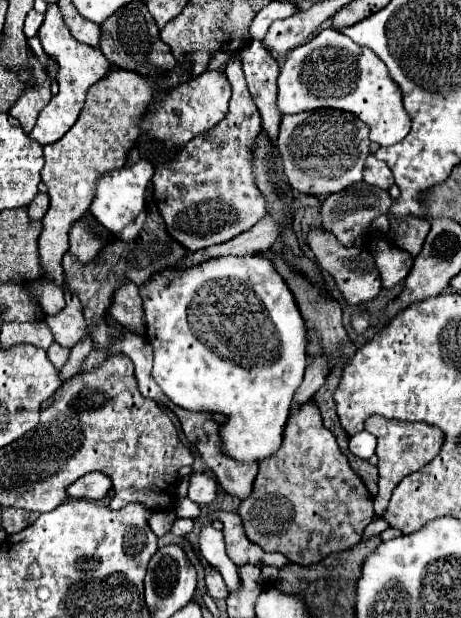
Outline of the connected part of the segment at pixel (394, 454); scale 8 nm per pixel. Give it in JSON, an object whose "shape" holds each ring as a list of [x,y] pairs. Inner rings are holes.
{"shape":[[[373,415],[367,419],[365,429],[377,437],[377,457],[379,457],[379,493],[375,497],[375,513],[377,517],[383,515],[393,489],[397,483],[413,473],[419,471],[425,463],[429,463],[443,443],[443,433],[437,427],[431,427],[427,423],[409,423],[409,421],[391,421],[381,415]]]}

